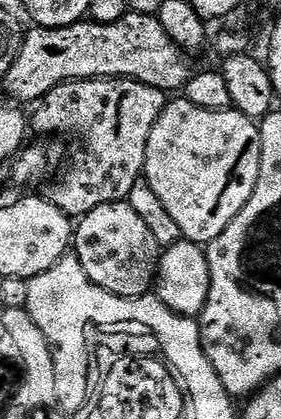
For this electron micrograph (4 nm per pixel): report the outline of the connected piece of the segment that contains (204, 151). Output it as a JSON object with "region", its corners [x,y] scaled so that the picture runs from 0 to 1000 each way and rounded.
{"region":[[[648,236],[598,239],[573,265],[544,313],[530,313],[530,351],[516,351],[509,422],[544,446],[559,475],[587,492],[587,504],[616,513],[648,573],[680,575],[726,589],[751,582],[815,532],[886,484],[900,446],[929,408],[929,322],[918,296],[826,255],[801,265],[730,265],[730,255],[687,255],[687,246]]]}

